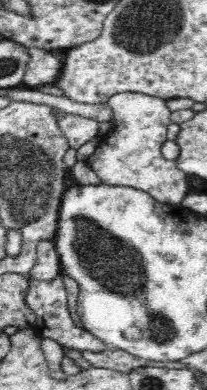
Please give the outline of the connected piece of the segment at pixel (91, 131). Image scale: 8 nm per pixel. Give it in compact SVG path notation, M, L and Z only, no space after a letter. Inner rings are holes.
M56 109L58 116L58 127L62 128L62 133L66 134L70 147L78 149L84 143L99 137L98 125L99 122L84 118L80 115L66 114L61 110Z

